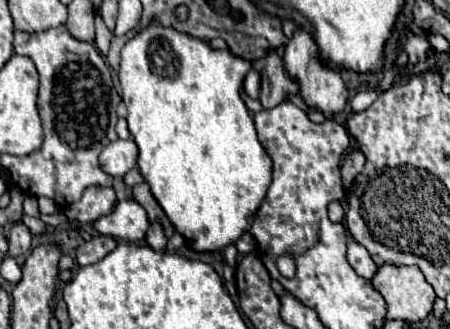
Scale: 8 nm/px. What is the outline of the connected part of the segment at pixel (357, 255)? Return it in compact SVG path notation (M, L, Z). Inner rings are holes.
M351 241L347 253L349 253L349 265L353 267L353 271L355 271L359 277L363 277L365 281L371 281L373 275L377 273L377 267L375 267L373 259L369 257L369 253L365 251L365 247L361 247L359 243Z

